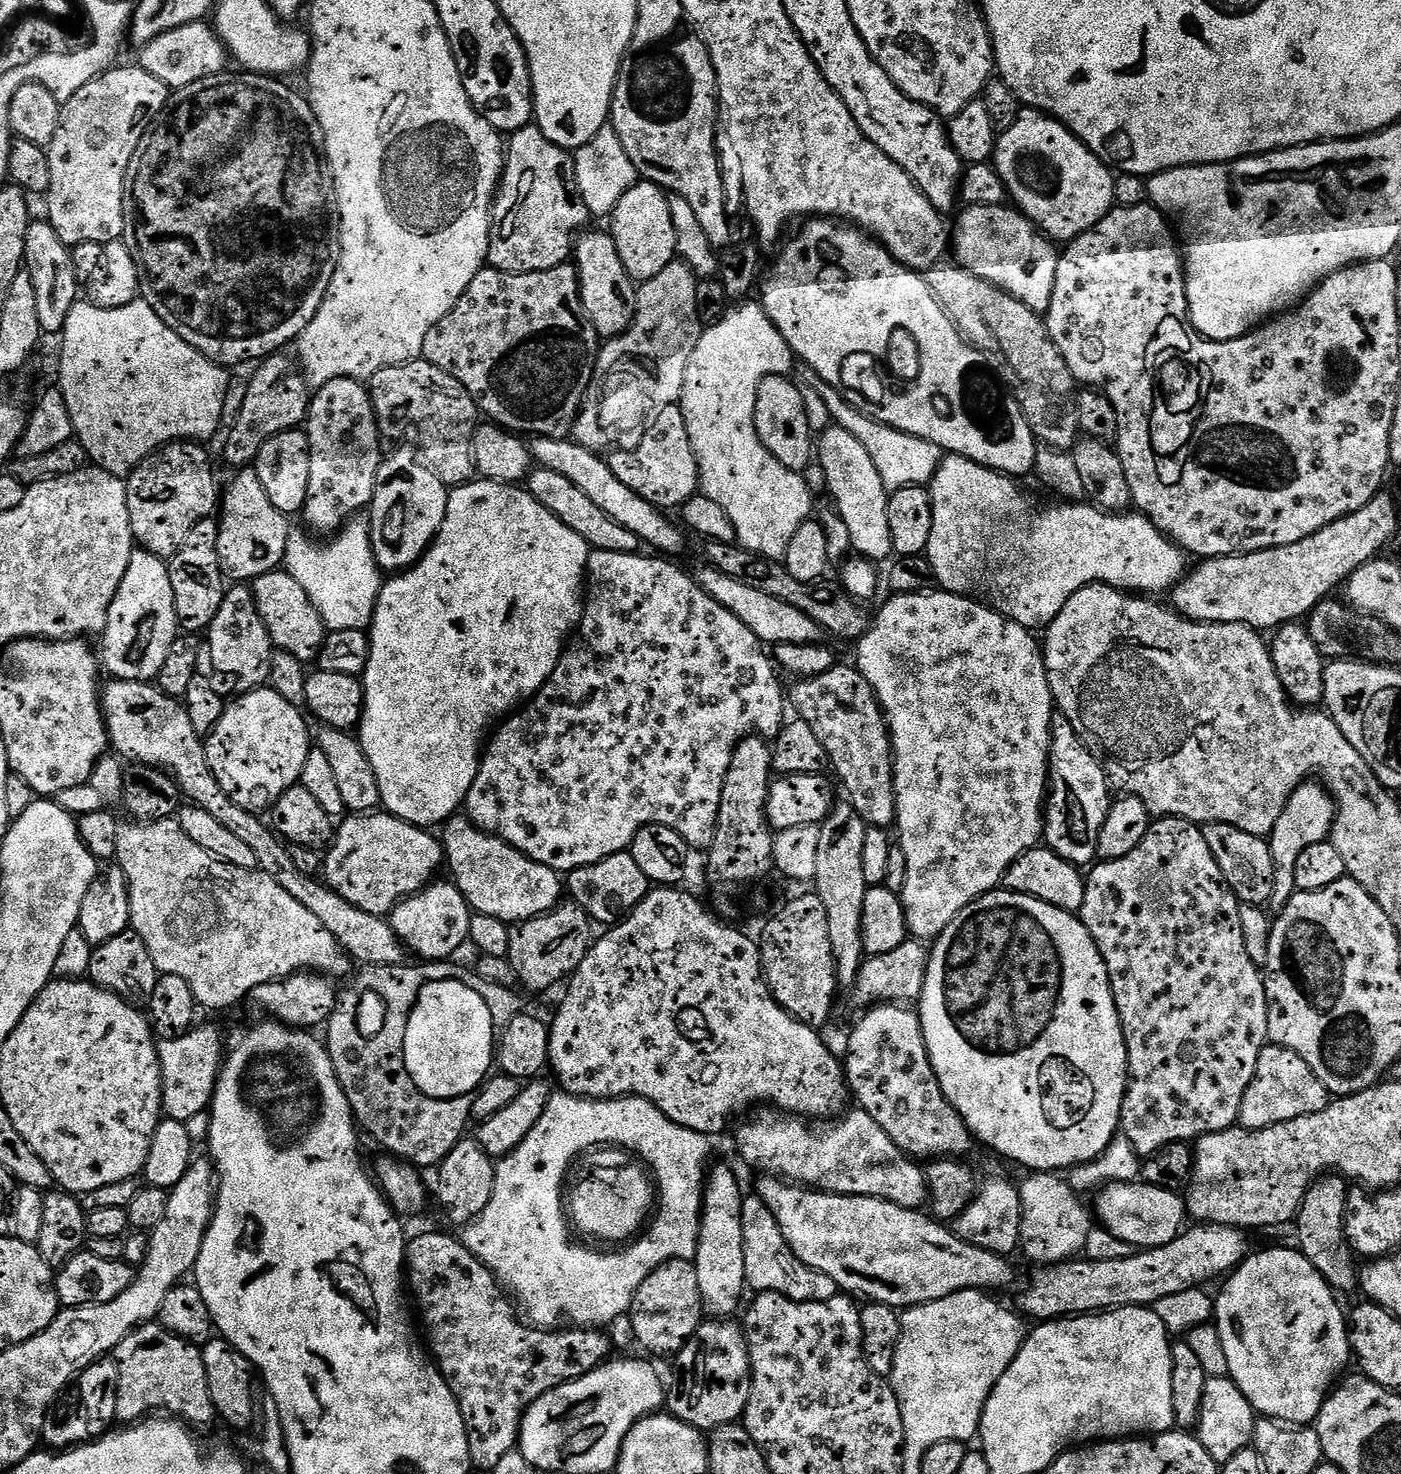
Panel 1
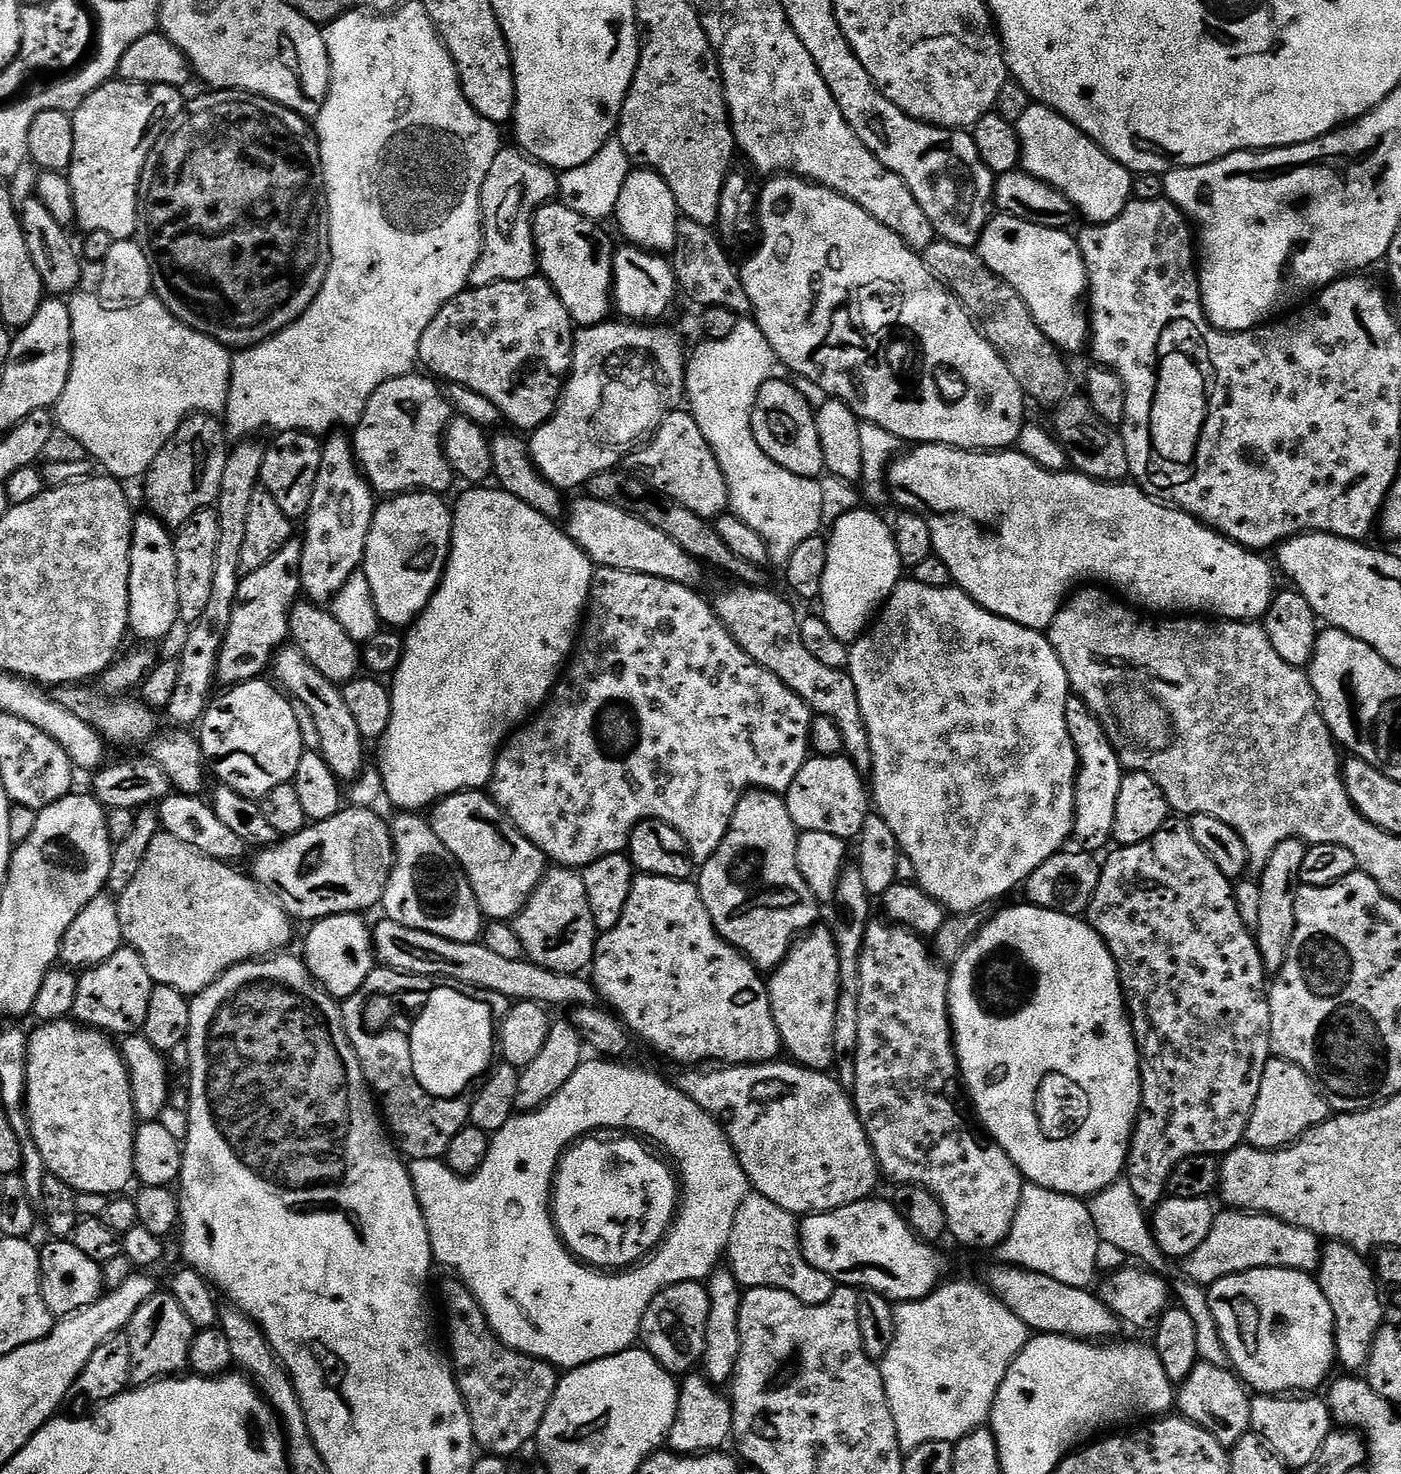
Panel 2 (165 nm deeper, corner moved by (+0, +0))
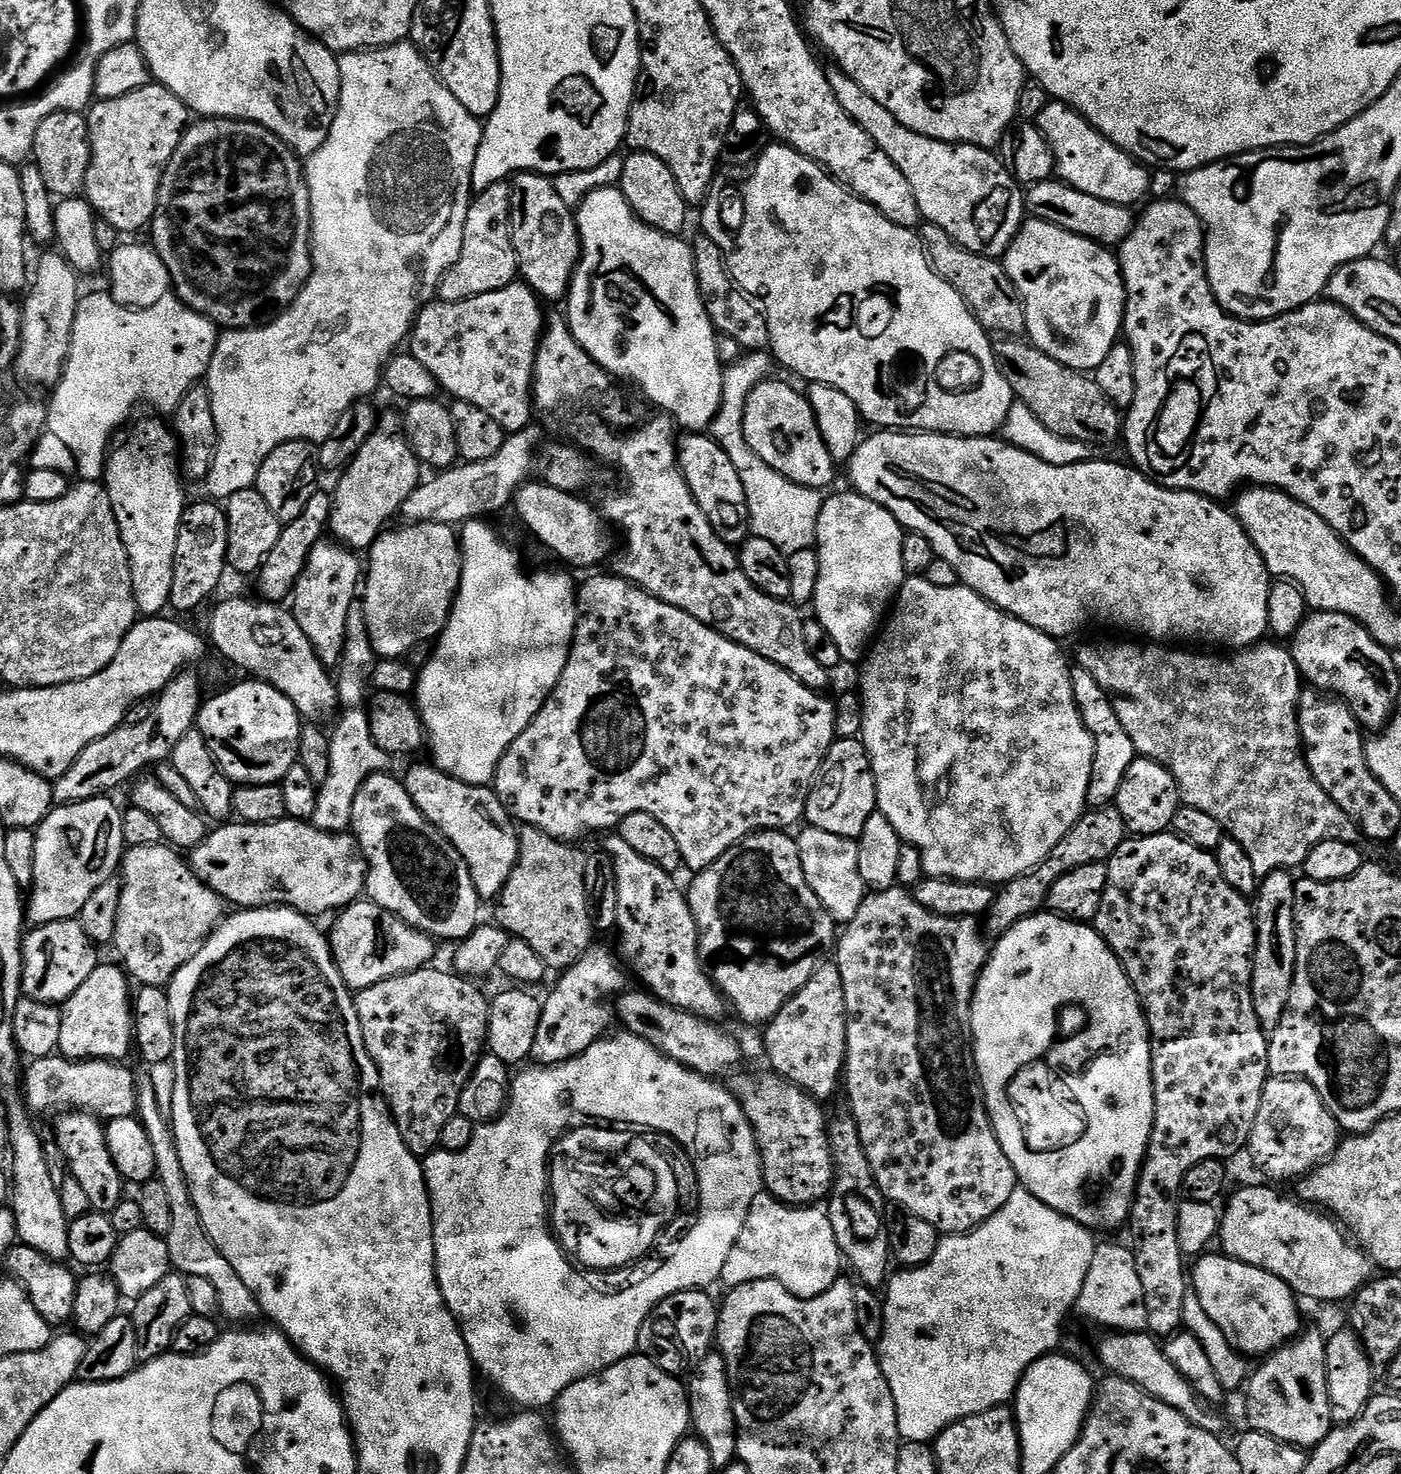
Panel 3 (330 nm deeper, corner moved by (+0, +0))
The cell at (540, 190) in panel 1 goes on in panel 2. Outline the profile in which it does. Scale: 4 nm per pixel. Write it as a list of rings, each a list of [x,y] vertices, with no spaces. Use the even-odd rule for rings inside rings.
[[[501,147],[480,191],[480,217],[484,220],[484,245],[468,279],[474,288],[494,282],[518,282],[538,272],[538,253],[532,220],[543,204],[555,201],[560,191],[557,173],[533,160],[519,147]]]

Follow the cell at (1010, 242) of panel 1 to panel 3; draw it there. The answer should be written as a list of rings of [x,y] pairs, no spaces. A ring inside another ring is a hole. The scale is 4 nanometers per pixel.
[[[1028,218],[1025,219],[1024,225],[1020,227],[1020,232],[1008,248],[1008,252],[1002,257],[1002,263],[1006,274],[1010,274],[1014,286],[1018,290],[1020,301],[1024,304],[1027,339],[1033,346],[1045,352],[1050,358],[1054,358],[1079,372],[1085,374],[1095,373],[1096,368],[1102,366],[1102,361],[1106,358],[1106,354],[1110,354],[1110,350],[1122,336],[1124,326],[1124,273],[1120,271],[1119,259],[1103,244],[1096,244],[1093,240],[1087,240],[1078,234],[1070,234],[1070,230],[1062,230],[1062,226],[1054,226],[1050,222]]]

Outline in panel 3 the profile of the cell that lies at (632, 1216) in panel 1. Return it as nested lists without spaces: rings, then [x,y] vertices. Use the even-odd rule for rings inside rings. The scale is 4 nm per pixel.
[[[621,1031],[619,1035],[609,1035],[607,1038],[597,1040],[594,1046],[590,1046],[583,1054],[573,1060],[567,1060],[561,1064],[525,1067],[523,1069],[525,1072],[520,1077],[517,1075],[513,1079],[512,1091],[508,1093],[508,1107],[491,1124],[481,1124],[477,1127],[474,1138],[470,1138],[470,1146],[466,1146],[466,1150],[461,1152],[437,1150],[431,1152],[429,1156],[423,1157],[422,1160],[424,1181],[428,1187],[428,1197],[432,1203],[436,1281],[442,1290],[442,1298],[460,1324],[464,1341],[472,1355],[472,1363],[478,1369],[479,1375],[483,1379],[485,1376],[506,1399],[520,1404],[516,1406],[524,1410],[544,1410],[547,1404],[548,1407],[555,1405],[556,1399],[574,1382],[587,1376],[594,1376],[597,1372],[606,1370],[633,1355],[640,1343],[640,1331],[646,1318],[661,1302],[670,1298],[670,1294],[711,1289],[711,1284],[720,1280],[722,1266],[726,1266],[726,1258],[730,1258],[730,1250],[734,1250],[734,1242],[738,1242],[738,1234],[742,1234],[742,1226],[746,1226],[746,1216],[750,1214],[750,1206],[754,1202],[754,1198],[758,1198],[765,1191],[764,1167],[760,1161],[756,1135],[742,1110],[742,1106],[736,1101],[736,1097],[732,1095],[731,1091],[725,1085],[724,1088],[720,1085],[723,1083],[707,1076],[701,1076],[700,1073],[692,1072],[686,1066],[666,1058],[658,1050],[654,1050],[654,1046],[650,1046],[650,1042],[637,1036],[631,1036],[626,1031]],[[638,1128],[658,1130],[658,1132],[670,1134],[670,1136],[678,1138],[682,1144],[686,1144],[694,1156],[696,1164],[698,1164],[698,1170],[702,1176],[702,1190],[706,1194],[704,1196],[704,1216],[700,1218],[698,1226],[694,1228],[690,1238],[684,1240],[676,1258],[670,1260],[664,1254],[664,1262],[662,1262],[662,1250],[658,1248],[658,1244],[652,1238],[662,1238],[664,1222],[678,1222],[678,1206],[682,1206],[682,1198],[686,1198],[686,1190],[690,1190],[690,1184],[686,1184],[682,1180],[672,1180],[670,1170],[660,1162],[660,1158],[654,1152],[648,1152],[648,1150],[644,1154],[642,1152],[638,1154],[634,1150],[636,1158],[644,1158],[642,1166],[640,1164],[636,1166],[638,1160],[632,1160],[630,1150],[628,1150],[628,1158],[600,1158],[600,1178],[592,1178],[592,1170],[590,1170],[588,1142],[638,1142]],[[622,1160],[628,1160],[628,1164],[622,1164]],[[610,1170],[614,1170],[614,1172],[610,1172]],[[640,1170],[644,1170],[644,1172],[640,1172]],[[606,1172],[610,1176],[604,1176]],[[620,1184],[626,1184],[626,1186],[632,1184],[632,1194],[640,1194],[640,1192],[648,1190],[648,1192],[652,1192],[652,1196],[660,1196],[660,1198],[656,1204],[646,1204],[646,1216],[636,1216],[636,1222],[634,1220],[630,1220],[630,1222],[620,1220],[618,1222],[618,1186]],[[650,1208],[656,1208],[654,1216],[650,1216]],[[644,1250],[646,1250],[650,1262],[652,1262],[652,1254],[654,1254],[654,1270],[656,1270],[654,1278],[646,1280],[644,1284],[636,1286],[634,1290],[630,1290],[626,1294],[612,1296],[612,1298],[602,1298],[600,1294],[590,1290],[590,1288],[598,1288],[598,1286],[594,1286],[594,1266],[614,1266],[614,1264],[622,1264],[626,1260],[632,1260],[636,1256],[642,1262]],[[562,1258],[582,1258],[584,1262],[562,1262]]]

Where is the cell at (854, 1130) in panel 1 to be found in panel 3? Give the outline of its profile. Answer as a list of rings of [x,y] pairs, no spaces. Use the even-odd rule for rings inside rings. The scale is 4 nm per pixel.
[[[740,1076],[731,1077],[730,1091],[742,1106],[746,1118],[756,1135],[760,1161],[764,1167],[764,1186],[767,1195],[781,1200],[789,1206],[816,1206],[831,1193],[834,1179],[832,1167],[832,1146],[828,1141],[829,1121],[824,1120],[821,1101],[815,1100],[811,1094],[804,1092],[794,1084],[788,1083],[781,1076]]]

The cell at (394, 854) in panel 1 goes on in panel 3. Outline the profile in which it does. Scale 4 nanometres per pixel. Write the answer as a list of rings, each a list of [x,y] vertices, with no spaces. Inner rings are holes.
[[[287,818],[278,822],[270,822],[269,824],[246,824],[243,822],[224,822],[219,826],[213,827],[209,831],[205,840],[198,845],[197,848],[191,849],[190,863],[192,865],[192,873],[198,877],[206,886],[210,886],[210,890],[214,890],[220,895],[221,900],[229,905],[235,906],[237,909],[245,908],[292,908],[295,912],[301,912],[303,916],[309,918],[317,918],[316,916],[324,916],[327,912],[331,914],[339,913],[350,904],[355,904],[357,900],[365,895],[366,885],[368,883],[368,864],[364,860],[364,855],[360,849],[360,843],[355,836],[348,832],[323,832],[312,825],[311,822],[303,820],[289,820]]]

